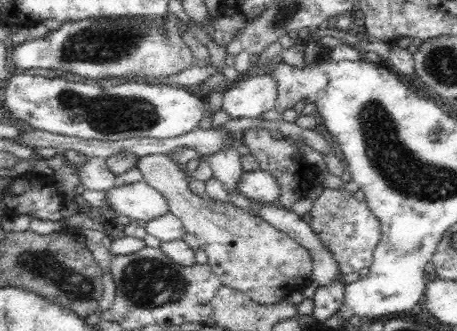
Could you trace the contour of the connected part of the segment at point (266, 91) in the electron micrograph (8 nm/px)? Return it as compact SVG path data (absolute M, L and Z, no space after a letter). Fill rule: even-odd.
M253 75L224 88L220 109L232 119L260 118L274 109L277 96L276 81L270 75Z

